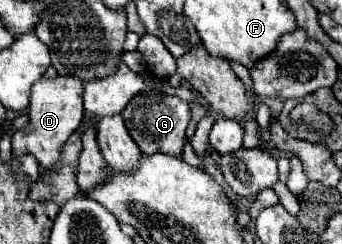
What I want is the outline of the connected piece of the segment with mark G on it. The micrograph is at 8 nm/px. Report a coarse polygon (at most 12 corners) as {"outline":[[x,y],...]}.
{"outline":[[144,91],[122,111],[144,155],[182,155],[188,101]]}

